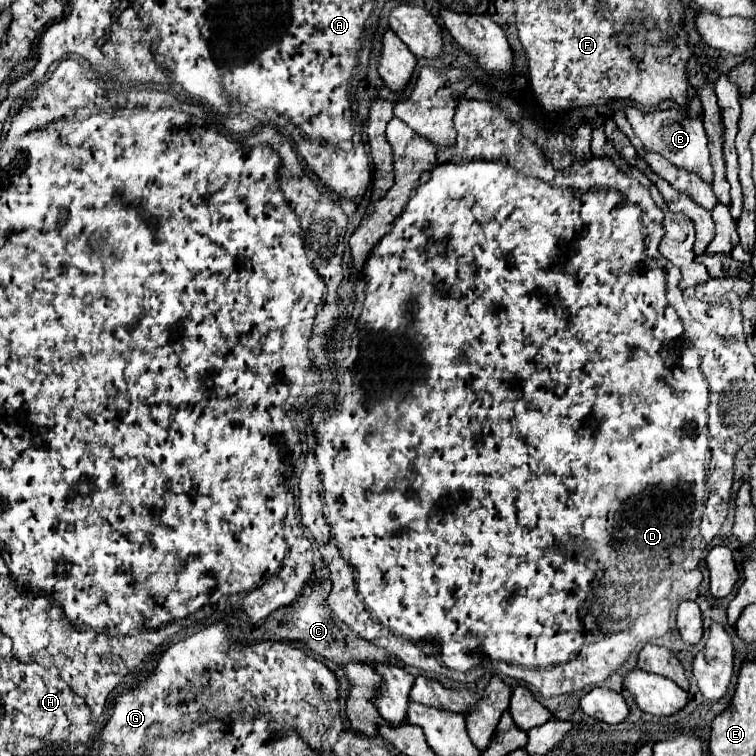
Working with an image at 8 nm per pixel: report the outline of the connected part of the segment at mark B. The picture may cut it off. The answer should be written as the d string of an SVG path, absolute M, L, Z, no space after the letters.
M633 105L625 107L625 115L635 131L635 135L641 139L649 151L661 153L665 159L669 159L673 165L695 171L705 179L707 183L713 181L713 167L709 163L709 149L707 149L707 135L703 129L703 123L697 115L691 115L691 111L683 107L671 107L671 109L655 109L655 111L643 111L635 109Z

